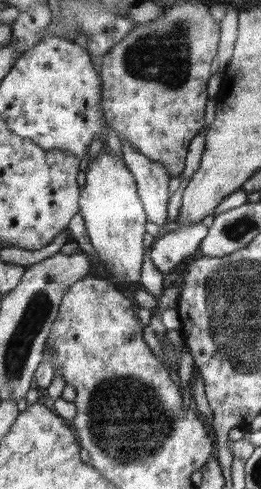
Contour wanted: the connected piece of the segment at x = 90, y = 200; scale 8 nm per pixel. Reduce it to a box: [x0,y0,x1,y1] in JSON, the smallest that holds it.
[79,146,146,284]

